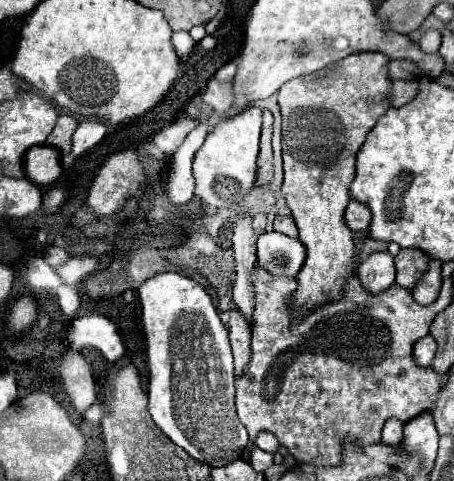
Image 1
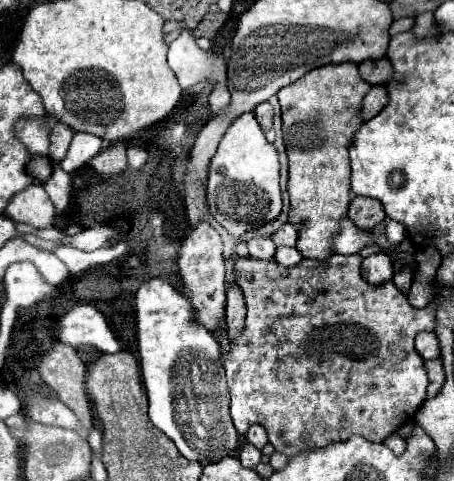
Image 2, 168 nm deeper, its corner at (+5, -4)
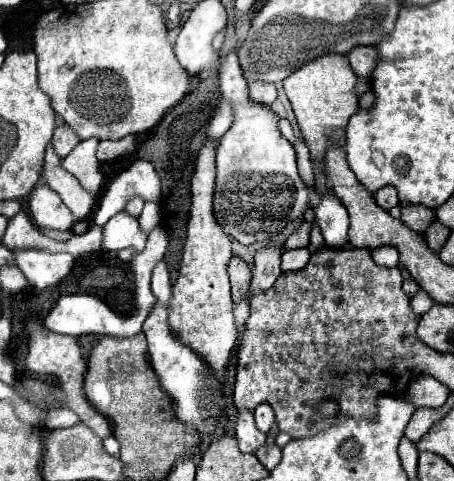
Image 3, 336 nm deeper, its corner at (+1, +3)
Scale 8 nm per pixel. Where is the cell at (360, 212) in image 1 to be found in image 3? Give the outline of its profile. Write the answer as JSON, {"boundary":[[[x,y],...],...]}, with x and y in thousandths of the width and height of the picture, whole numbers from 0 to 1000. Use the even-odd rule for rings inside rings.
{"boundary":[[[848,387],[839,391],[835,399],[826,399],[826,420],[830,428],[839,428],[844,437],[861,437],[870,428],[879,428],[879,412],[874,412],[874,395],[866,395],[861,387]]]}

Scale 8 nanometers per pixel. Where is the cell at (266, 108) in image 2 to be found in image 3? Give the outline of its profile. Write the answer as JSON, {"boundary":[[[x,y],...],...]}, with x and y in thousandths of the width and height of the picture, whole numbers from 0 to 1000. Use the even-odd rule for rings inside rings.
{"boundary":[[[562,170],[562,175],[548,175],[548,200],[553,200],[562,212],[606,212],[610,187],[606,187],[601,175]]]}

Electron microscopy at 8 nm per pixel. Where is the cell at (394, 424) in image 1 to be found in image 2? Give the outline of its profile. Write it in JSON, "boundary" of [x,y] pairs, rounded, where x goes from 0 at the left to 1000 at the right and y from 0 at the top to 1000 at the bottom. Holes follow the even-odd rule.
{"boundary":[[[857,904],[848,917],[844,917],[870,946],[883,946],[883,942],[892,942],[892,933],[896,933],[896,917],[892,913],[883,913],[879,904]]]}

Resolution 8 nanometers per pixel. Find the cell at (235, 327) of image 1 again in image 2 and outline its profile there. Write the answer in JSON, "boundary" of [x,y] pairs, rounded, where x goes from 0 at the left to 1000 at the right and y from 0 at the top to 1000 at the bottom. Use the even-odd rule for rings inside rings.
{"boundary":[[[509,584],[500,597],[500,663],[496,663],[496,672],[500,672],[500,696],[513,713],[540,680],[540,617],[518,584]]]}

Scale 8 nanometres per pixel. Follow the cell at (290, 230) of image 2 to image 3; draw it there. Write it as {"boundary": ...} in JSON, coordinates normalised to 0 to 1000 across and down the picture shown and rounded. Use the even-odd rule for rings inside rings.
{"boundary":[[[667,457],[667,462],[654,470],[654,478],[628,499],[628,520],[681,511],[681,478],[685,478],[685,466],[681,466],[676,457]]]}

